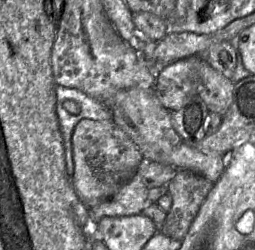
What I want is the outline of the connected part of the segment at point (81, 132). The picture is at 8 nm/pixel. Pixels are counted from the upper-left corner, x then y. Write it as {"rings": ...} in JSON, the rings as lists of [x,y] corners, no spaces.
{"rings":[[[112,120],[79,121],[72,135],[72,150],[74,173],[71,181],[80,201],[88,208],[112,198],[145,163],[137,145]]]}

